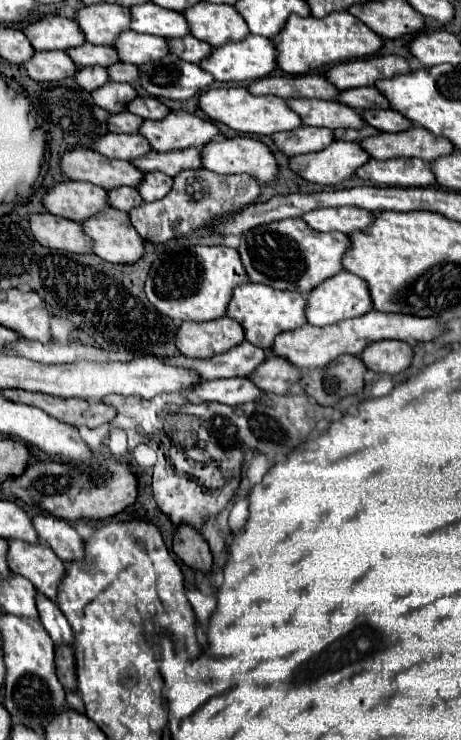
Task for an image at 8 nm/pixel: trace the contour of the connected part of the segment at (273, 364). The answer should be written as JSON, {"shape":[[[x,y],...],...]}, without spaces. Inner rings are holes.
{"shape":[[[272,356],[252,372],[250,380],[256,382],[258,388],[264,392],[274,392],[274,394],[288,394],[290,386],[300,382],[304,370],[296,368],[292,362],[284,360],[282,356]]]}

